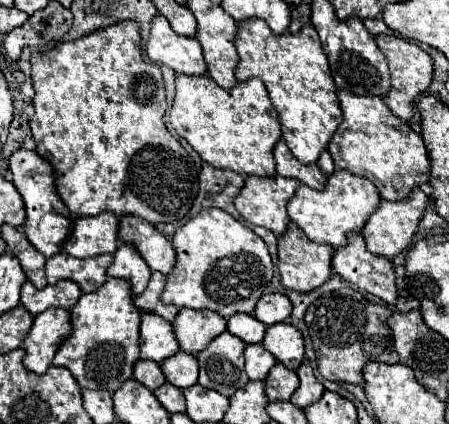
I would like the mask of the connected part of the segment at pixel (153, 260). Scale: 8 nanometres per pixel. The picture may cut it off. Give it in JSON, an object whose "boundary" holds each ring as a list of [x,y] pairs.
{"boundary":[[[126,215],[120,219],[120,237],[126,243],[134,243],[138,253],[144,257],[152,271],[168,275],[176,263],[176,251],[172,243],[150,223],[138,219],[136,215]]]}

